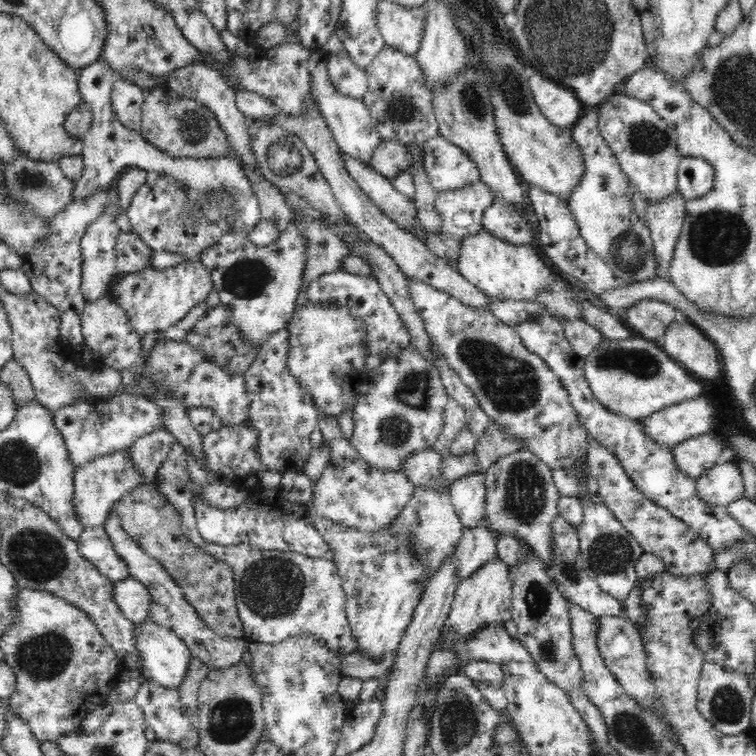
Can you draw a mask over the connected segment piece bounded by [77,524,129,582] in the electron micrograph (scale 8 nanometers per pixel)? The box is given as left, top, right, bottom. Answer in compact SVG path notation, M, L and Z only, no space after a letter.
M103 524L84 529L77 543L79 553L112 582L124 580L129 576L126 563L115 553Z

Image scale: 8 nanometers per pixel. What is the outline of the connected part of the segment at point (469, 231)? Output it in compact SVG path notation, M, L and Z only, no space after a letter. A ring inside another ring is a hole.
M481 180L458 188L446 190L435 196L435 212L441 216L441 234L444 238L454 238L457 243L462 243L466 237L478 235L483 228L483 214L496 200L492 191ZM458 212L469 212L472 223L466 227L457 226L452 218Z

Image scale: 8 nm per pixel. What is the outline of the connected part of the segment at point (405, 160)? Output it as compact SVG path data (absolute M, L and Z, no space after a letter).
M380 139L380 142L374 147L367 165L385 177L390 179L395 177L414 164L406 145L408 144L402 144L397 140Z

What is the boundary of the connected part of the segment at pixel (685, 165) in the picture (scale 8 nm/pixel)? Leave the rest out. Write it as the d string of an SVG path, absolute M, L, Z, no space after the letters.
M682 156L677 185L686 201L700 198L714 188L714 169L704 159Z

